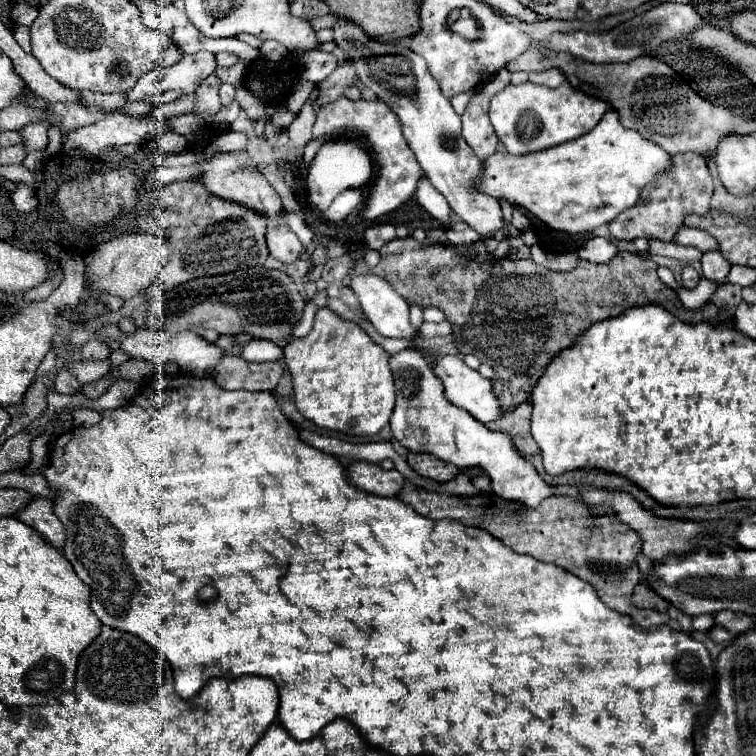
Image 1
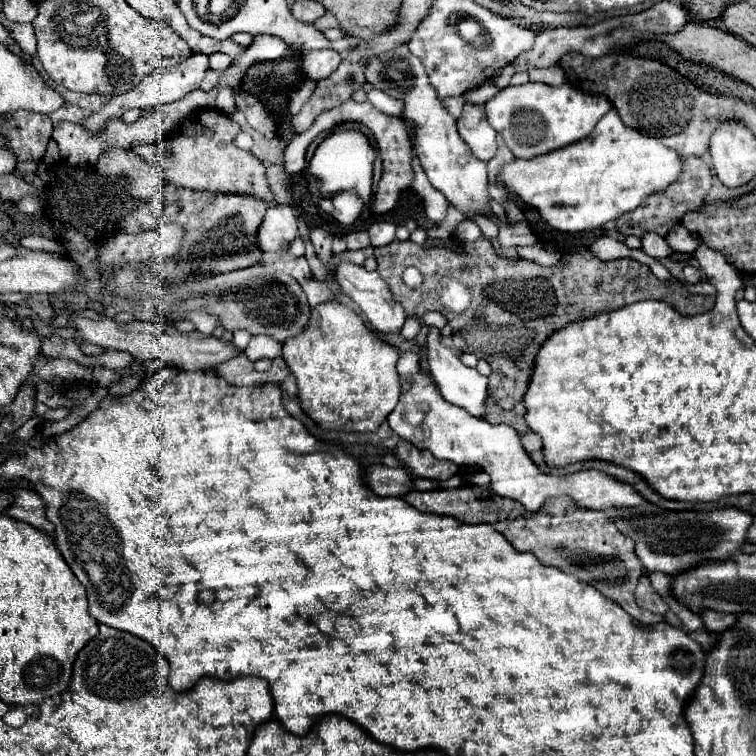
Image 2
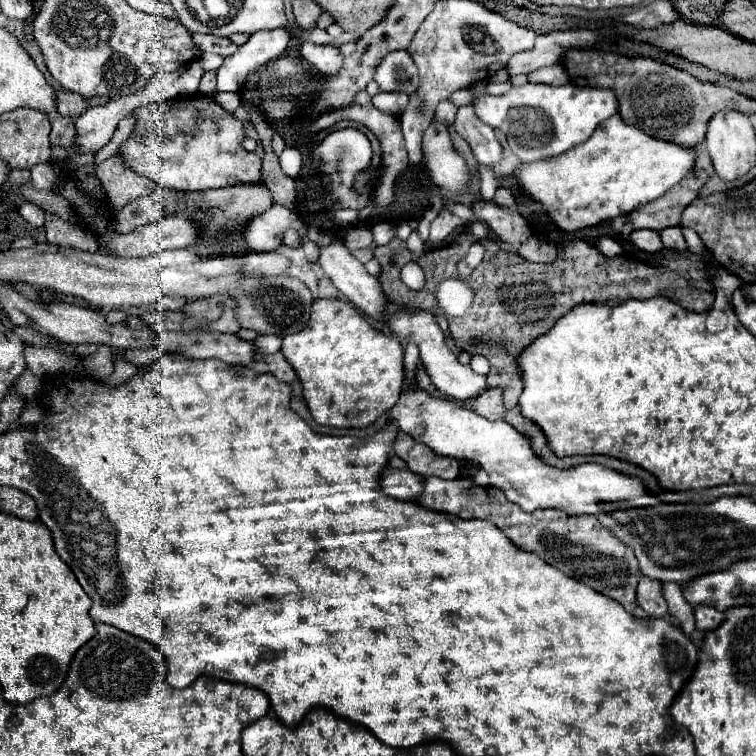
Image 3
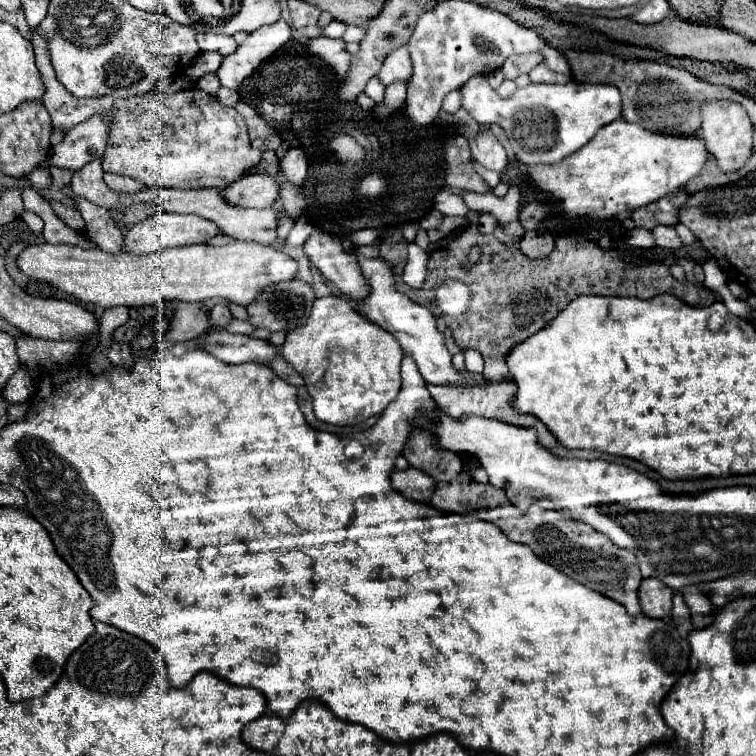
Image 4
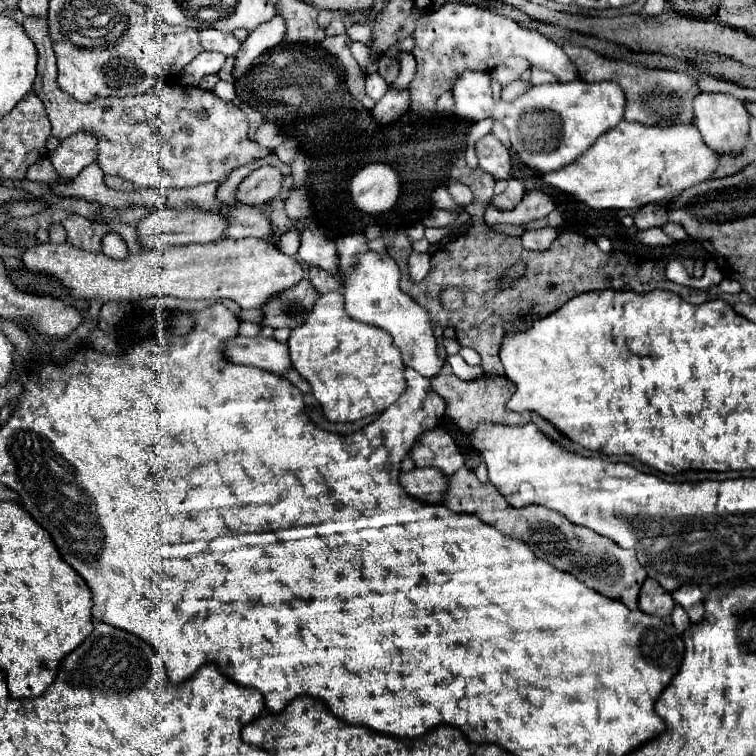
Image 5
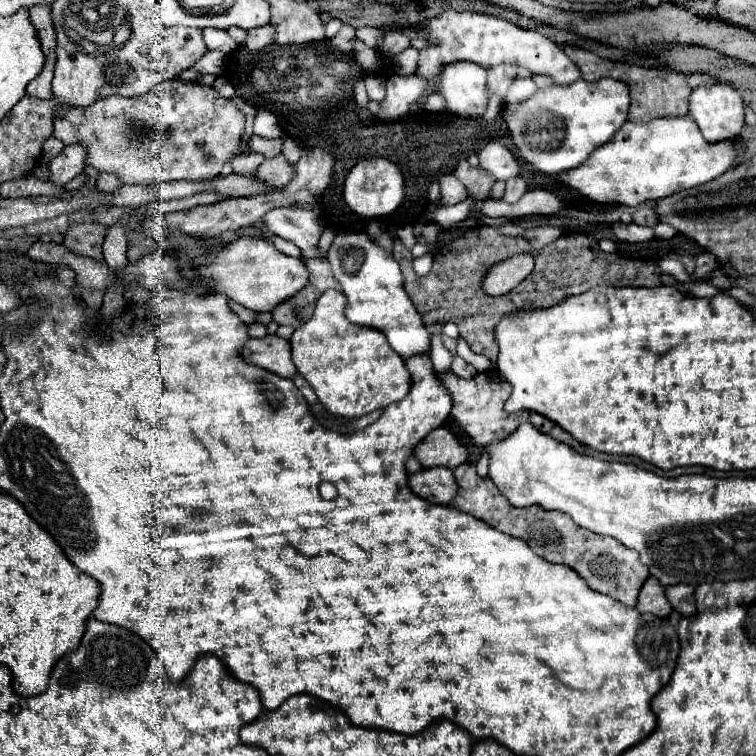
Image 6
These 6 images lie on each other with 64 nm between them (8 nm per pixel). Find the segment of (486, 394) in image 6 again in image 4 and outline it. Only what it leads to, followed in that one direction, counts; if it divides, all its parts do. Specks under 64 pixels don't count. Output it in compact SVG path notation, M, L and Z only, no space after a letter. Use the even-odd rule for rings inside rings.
M486 382L482 386L474 386L474 388L450 388L450 386L432 386L432 384L426 384L430 396L434 398L434 402L444 410L448 412L450 416L458 418L462 414L478 414L478 416L484 416L484 418L494 418L494 420L500 420L500 422L508 422L508 424L514 424L514 426L520 426L520 428L534 428L538 432L538 442L552 450L554 454L562 454L562 446L556 442L556 438L550 434L550 430L534 416L524 416L524 414L518 414L518 410L514 408L504 408L504 404L508 404L508 394L514 394L514 384L502 384L502 382Z

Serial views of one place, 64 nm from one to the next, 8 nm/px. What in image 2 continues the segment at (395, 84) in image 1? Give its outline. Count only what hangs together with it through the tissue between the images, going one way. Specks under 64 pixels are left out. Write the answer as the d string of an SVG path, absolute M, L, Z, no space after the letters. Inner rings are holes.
M400 46L396 50L372 56L364 64L364 76L366 82L370 82L374 88L404 102L402 120L412 126L412 144L430 184L440 190L448 198L448 202L466 218L494 216L490 208L492 198L488 192L486 162L480 162L468 150L468 144L460 138L456 130L456 118L446 112L442 100L428 82L428 74L422 62L406 46Z

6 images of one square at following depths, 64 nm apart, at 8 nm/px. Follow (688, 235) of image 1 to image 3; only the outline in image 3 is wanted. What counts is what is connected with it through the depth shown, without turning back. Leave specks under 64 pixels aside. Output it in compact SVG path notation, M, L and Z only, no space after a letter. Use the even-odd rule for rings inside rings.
M674 226L674 228L666 228L660 232L660 238L664 242L666 248L672 248L672 250L686 250L686 240L682 236L682 228L680 226Z

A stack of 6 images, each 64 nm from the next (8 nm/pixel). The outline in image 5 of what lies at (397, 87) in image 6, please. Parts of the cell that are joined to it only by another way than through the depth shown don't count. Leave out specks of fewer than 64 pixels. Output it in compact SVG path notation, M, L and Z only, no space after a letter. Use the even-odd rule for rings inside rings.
M388 90L386 96L382 100L378 100L372 110L374 120L380 124L388 124L388 122L398 120L408 110L408 98L410 98L408 90L402 90L402 92Z

